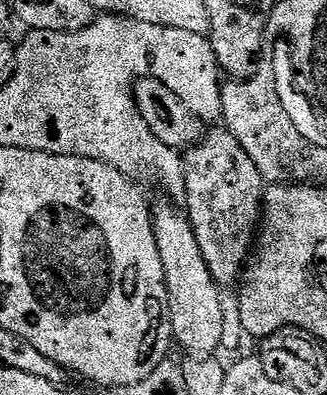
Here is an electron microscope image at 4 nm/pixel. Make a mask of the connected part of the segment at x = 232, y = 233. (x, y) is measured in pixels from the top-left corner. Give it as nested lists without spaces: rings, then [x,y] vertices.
[[[219,129],[205,136],[184,155],[185,210],[208,269],[219,288],[239,282],[260,230],[267,180],[231,131]]]

